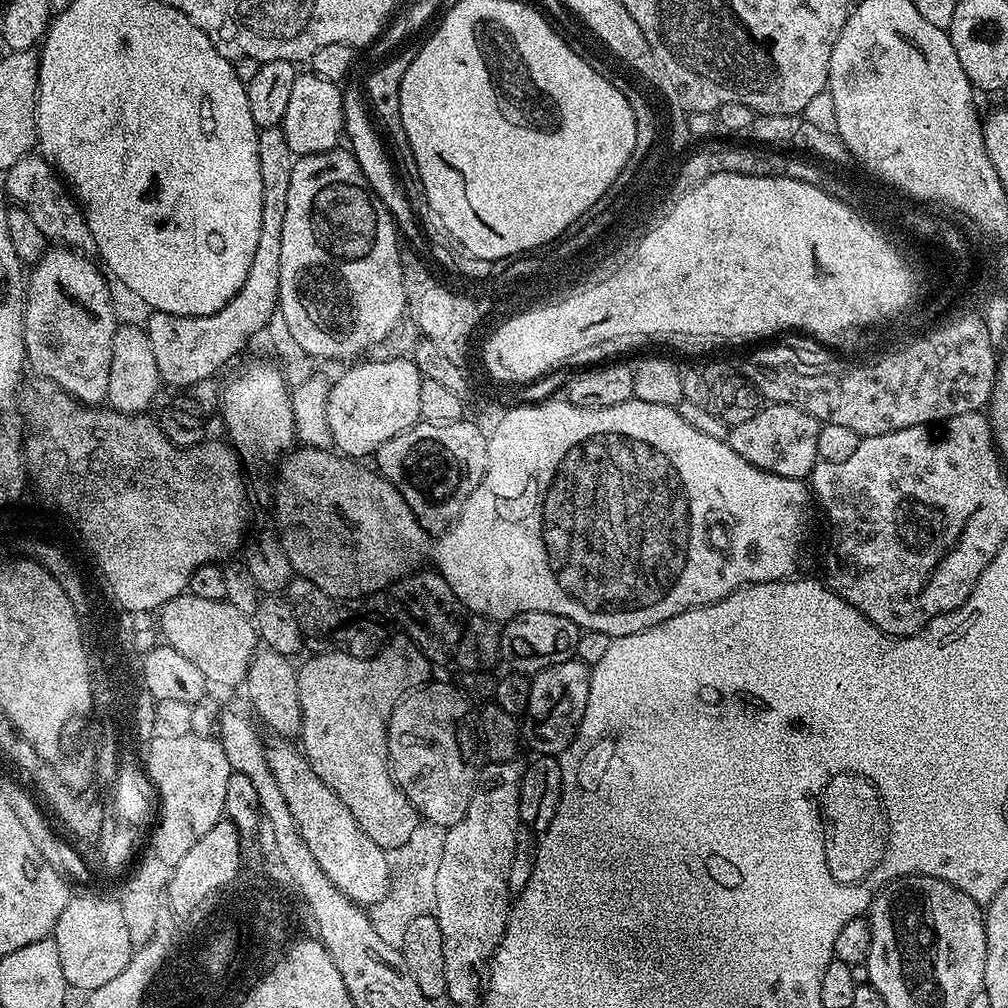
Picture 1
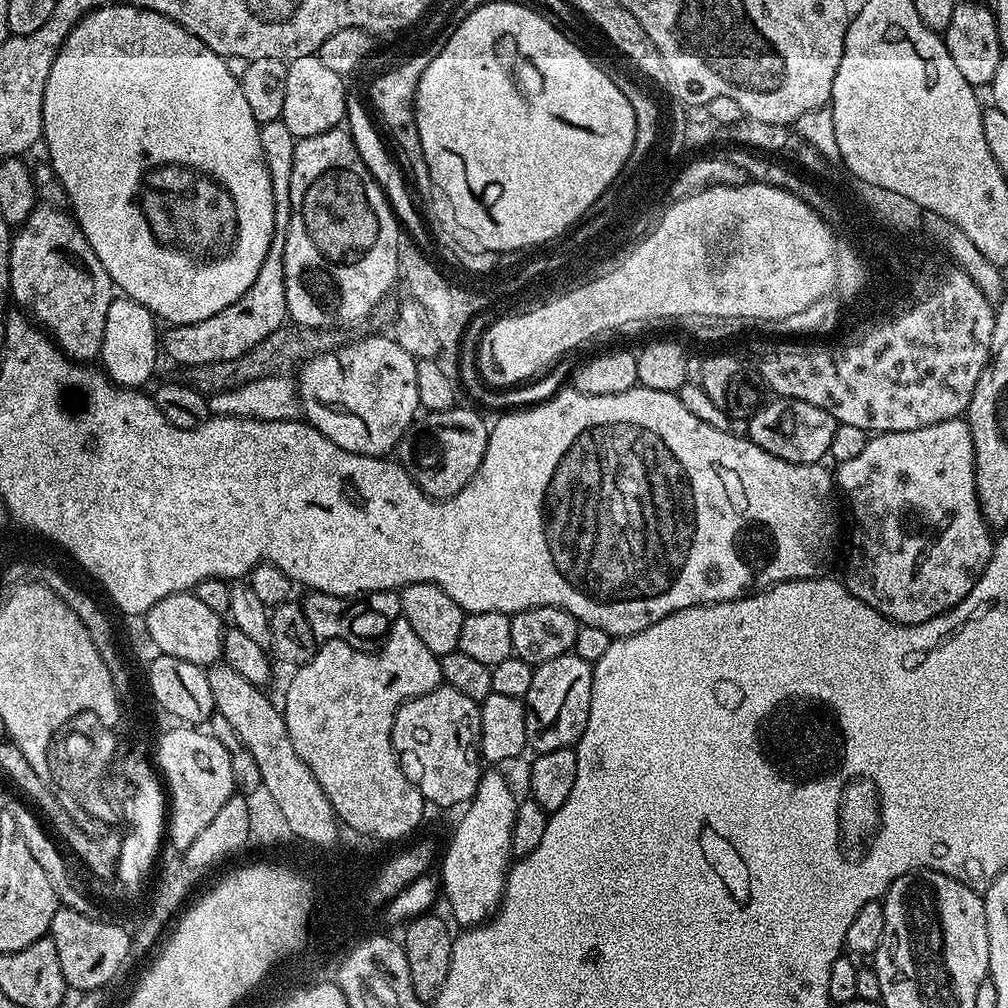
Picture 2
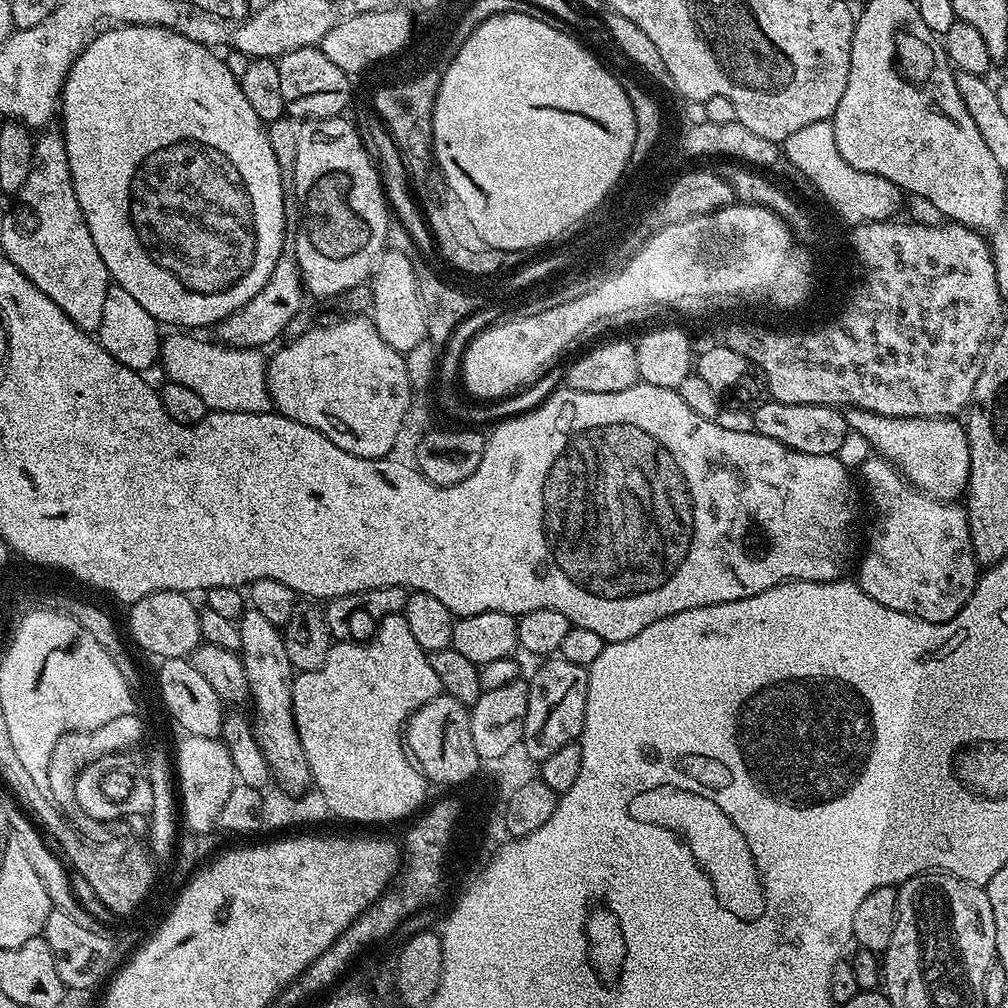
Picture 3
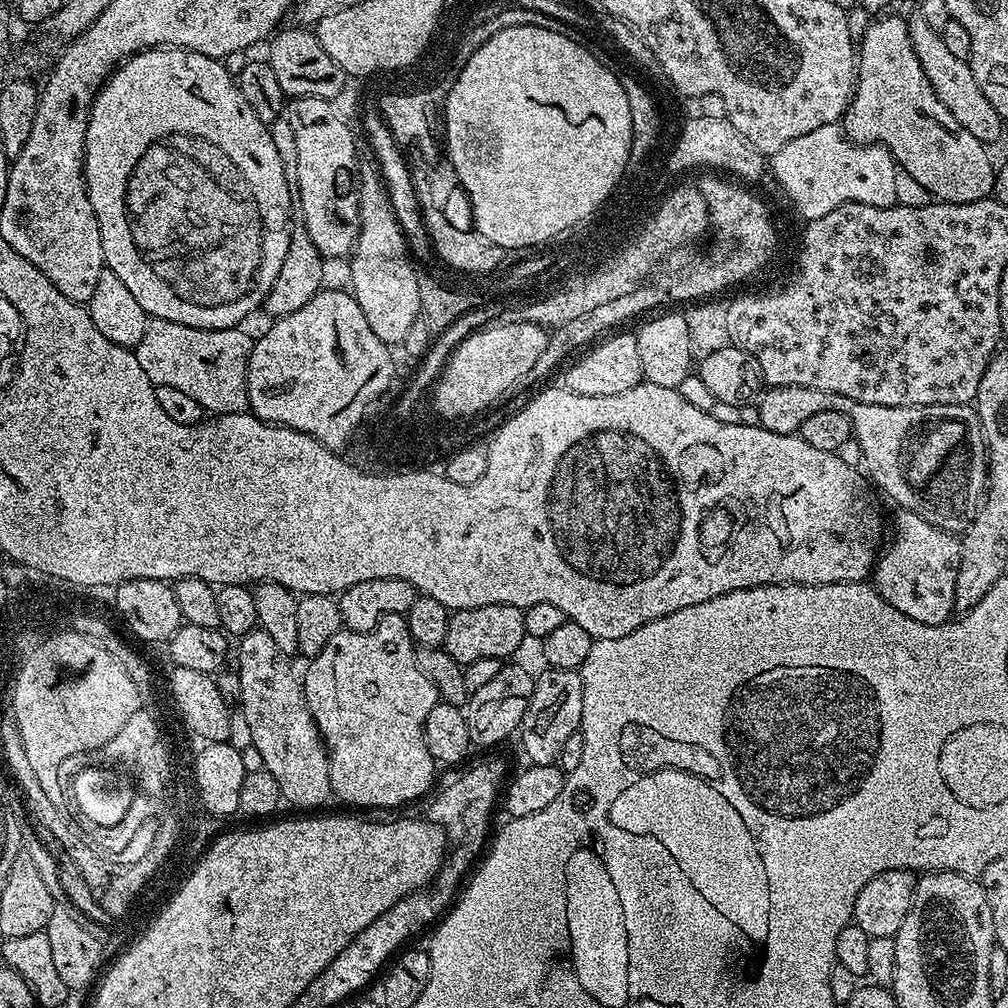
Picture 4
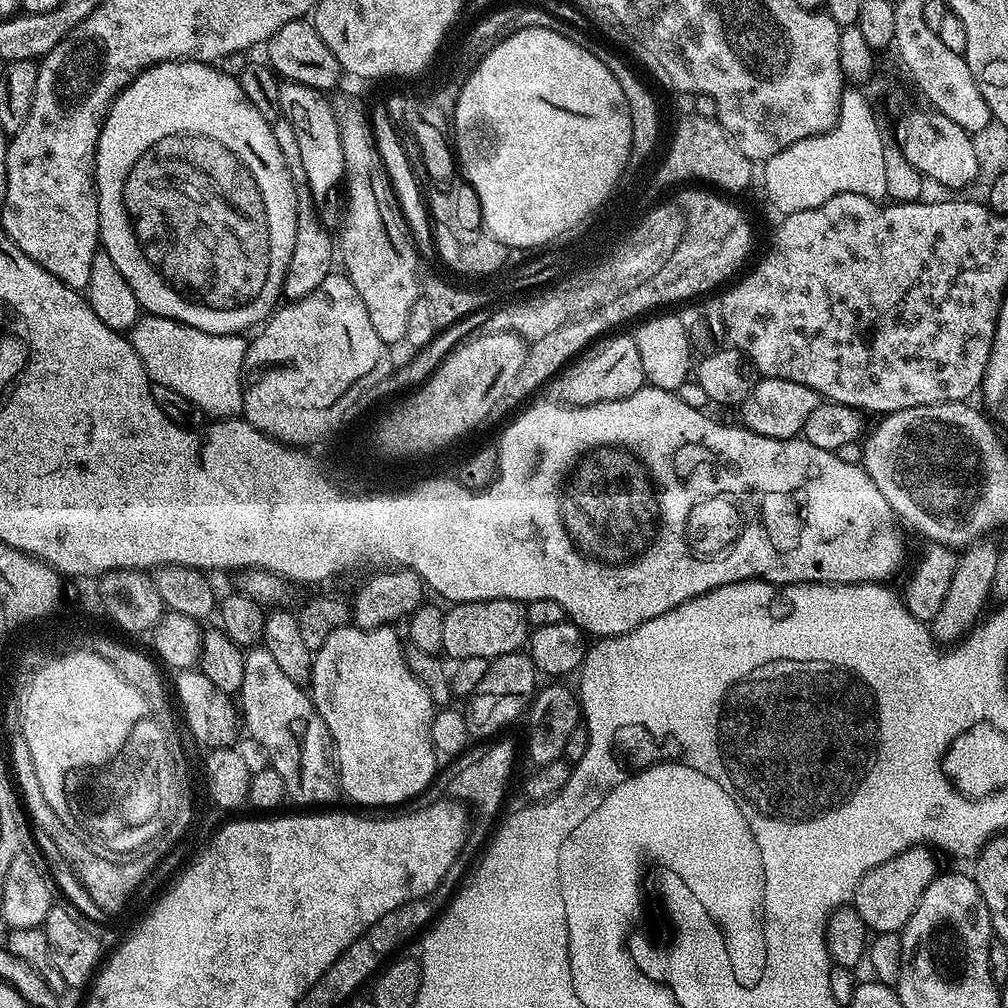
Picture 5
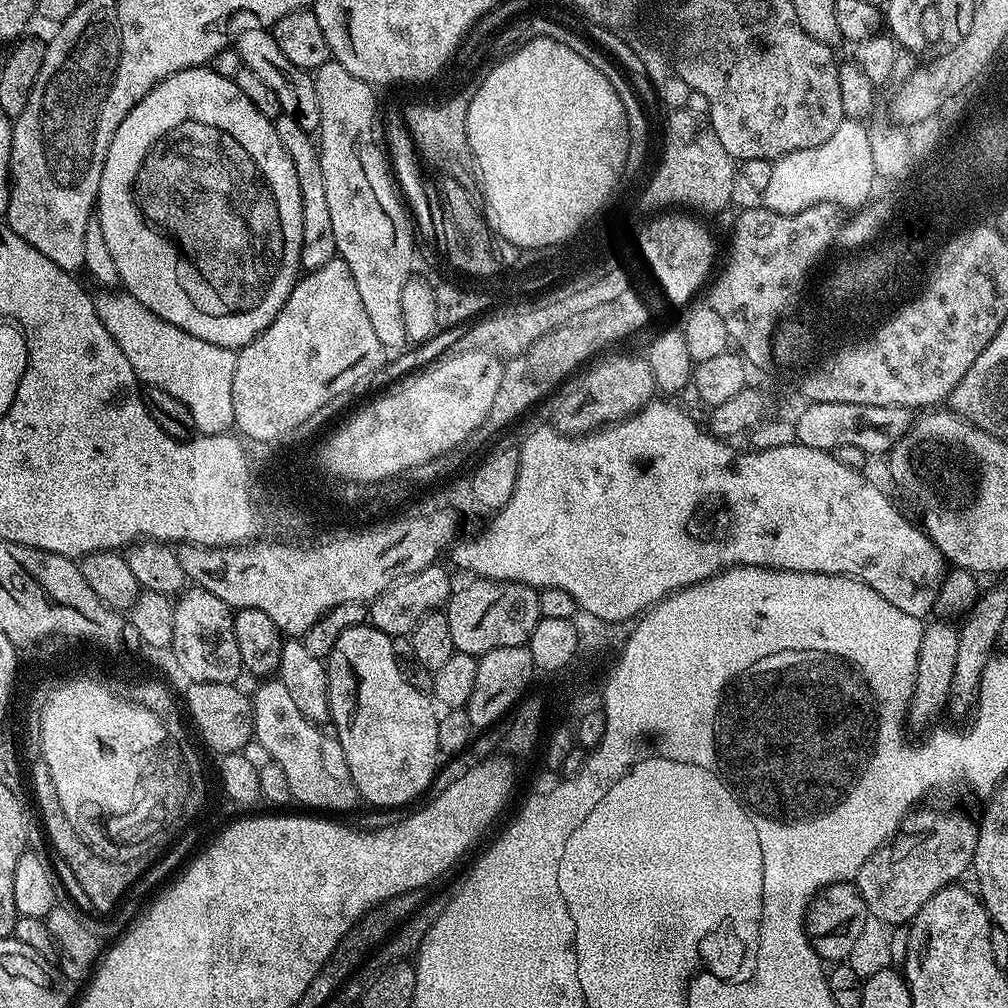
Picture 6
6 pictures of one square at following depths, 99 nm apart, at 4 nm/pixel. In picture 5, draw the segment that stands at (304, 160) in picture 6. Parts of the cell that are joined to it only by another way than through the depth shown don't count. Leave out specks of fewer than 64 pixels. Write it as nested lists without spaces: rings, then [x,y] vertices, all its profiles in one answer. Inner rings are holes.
[[[280,118],[272,125],[274,138],[278,138],[278,146],[282,150],[282,158],[286,158],[286,166],[290,170],[290,178],[294,182],[294,194],[296,195],[296,229],[294,230],[294,254],[290,254],[290,266],[284,276],[285,301],[291,302],[306,298],[314,290],[320,288],[327,276],[333,275],[332,256],[334,260],[334,236],[324,229],[320,221],[321,213],[310,194],[310,186],[306,182],[306,170],[302,170],[302,153],[298,150],[298,134],[294,134],[294,126],[290,122]]]

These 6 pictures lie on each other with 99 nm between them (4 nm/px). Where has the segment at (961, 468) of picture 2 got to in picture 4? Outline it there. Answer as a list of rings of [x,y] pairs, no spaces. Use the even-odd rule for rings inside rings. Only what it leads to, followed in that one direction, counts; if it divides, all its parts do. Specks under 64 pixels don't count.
[[[897,511],[896,533],[887,541],[886,547],[879,553],[874,569],[874,587],[894,610],[902,610],[906,618],[922,622],[926,626],[946,624],[953,619],[956,608],[956,587],[958,586],[958,566],[960,565],[960,536],[947,532],[913,512]]]

